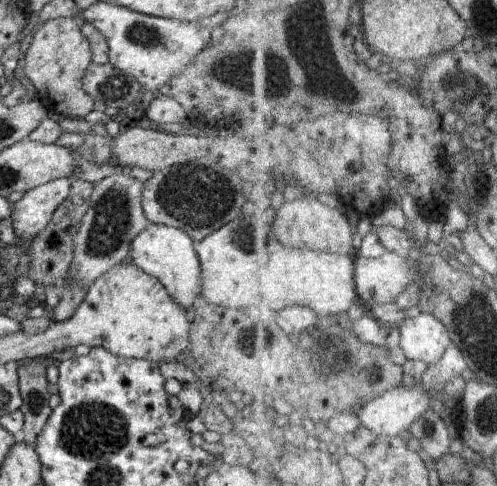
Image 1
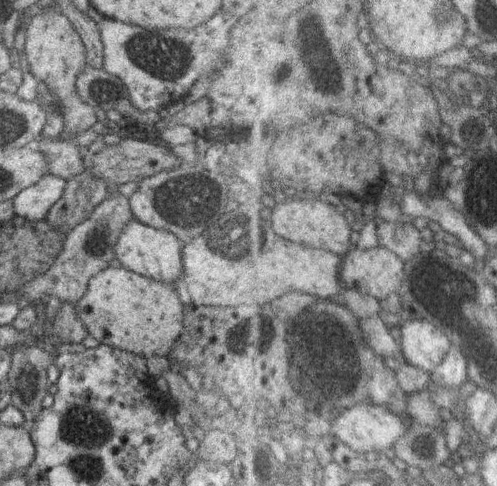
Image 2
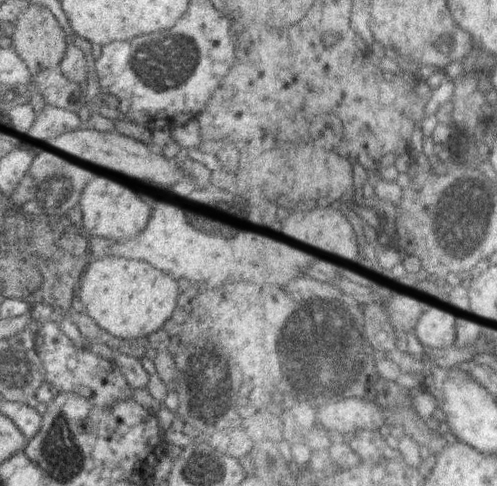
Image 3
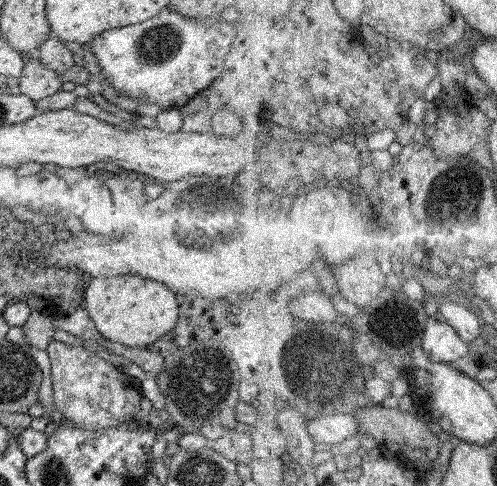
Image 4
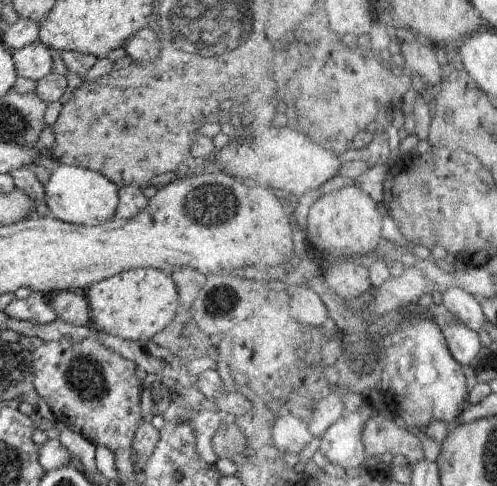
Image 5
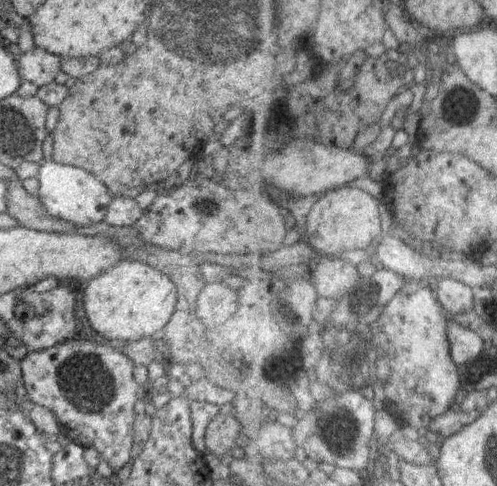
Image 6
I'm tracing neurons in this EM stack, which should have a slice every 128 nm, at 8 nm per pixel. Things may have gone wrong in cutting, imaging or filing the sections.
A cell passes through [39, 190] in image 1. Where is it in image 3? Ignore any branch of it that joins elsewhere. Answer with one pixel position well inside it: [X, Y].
[11, 170]

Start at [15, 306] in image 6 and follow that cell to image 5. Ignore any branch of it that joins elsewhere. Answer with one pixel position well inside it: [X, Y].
[37, 308]

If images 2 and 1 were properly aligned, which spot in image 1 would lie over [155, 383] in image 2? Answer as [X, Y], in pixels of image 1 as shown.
[158, 385]

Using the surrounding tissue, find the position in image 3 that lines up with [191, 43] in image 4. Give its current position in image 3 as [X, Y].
[196, 57]

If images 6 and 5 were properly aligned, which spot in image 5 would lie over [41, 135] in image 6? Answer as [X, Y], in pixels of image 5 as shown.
[39, 129]

